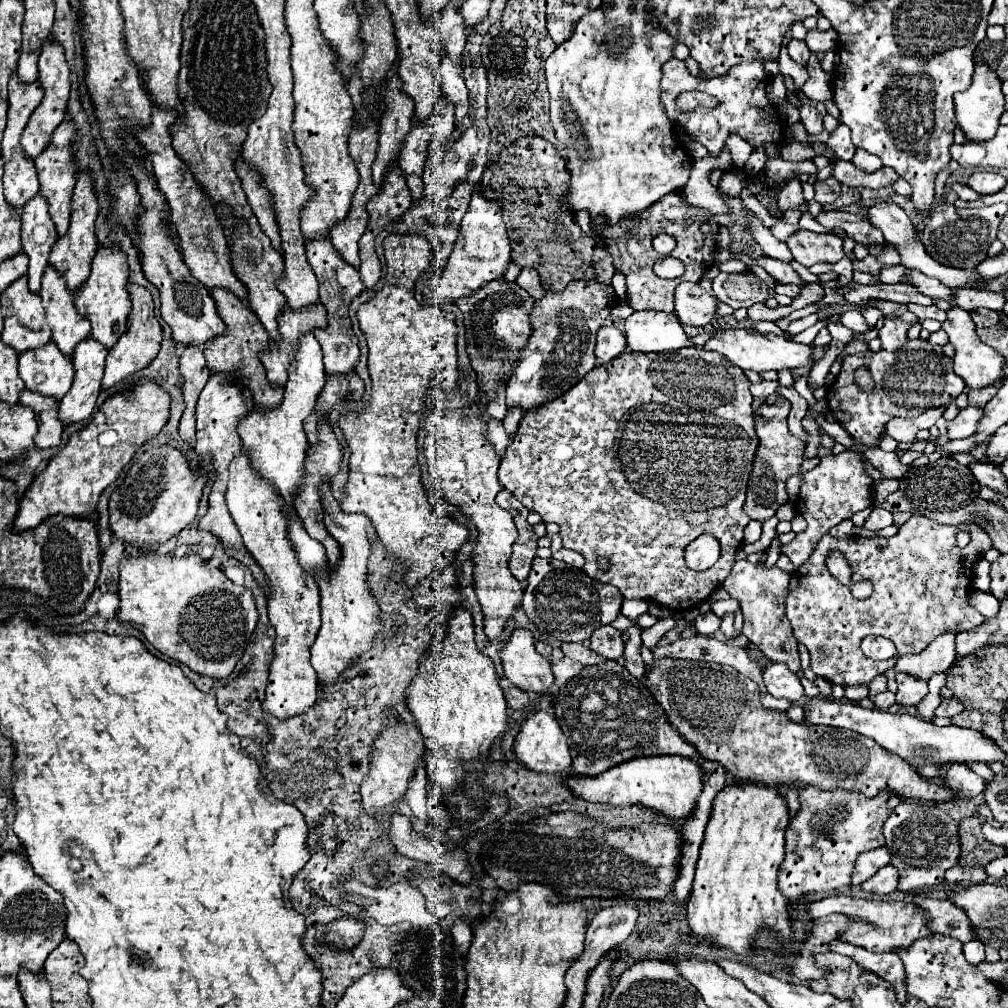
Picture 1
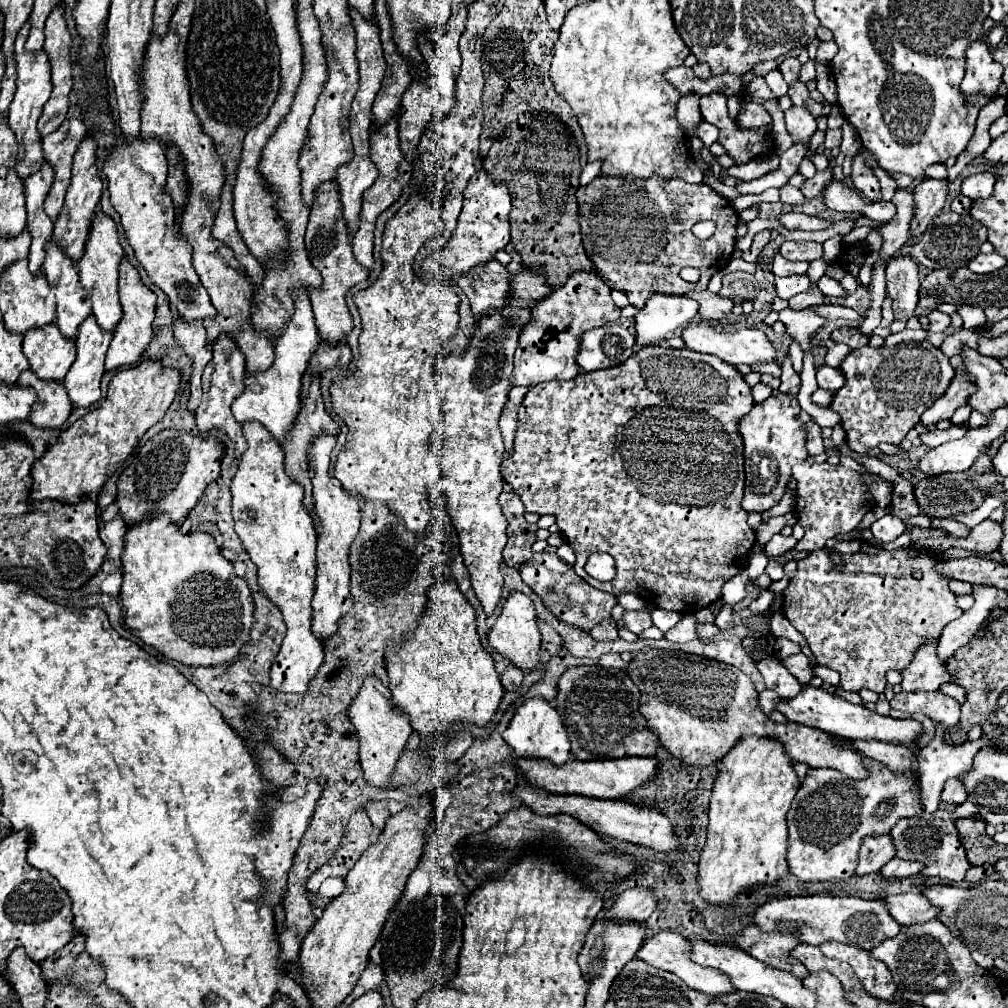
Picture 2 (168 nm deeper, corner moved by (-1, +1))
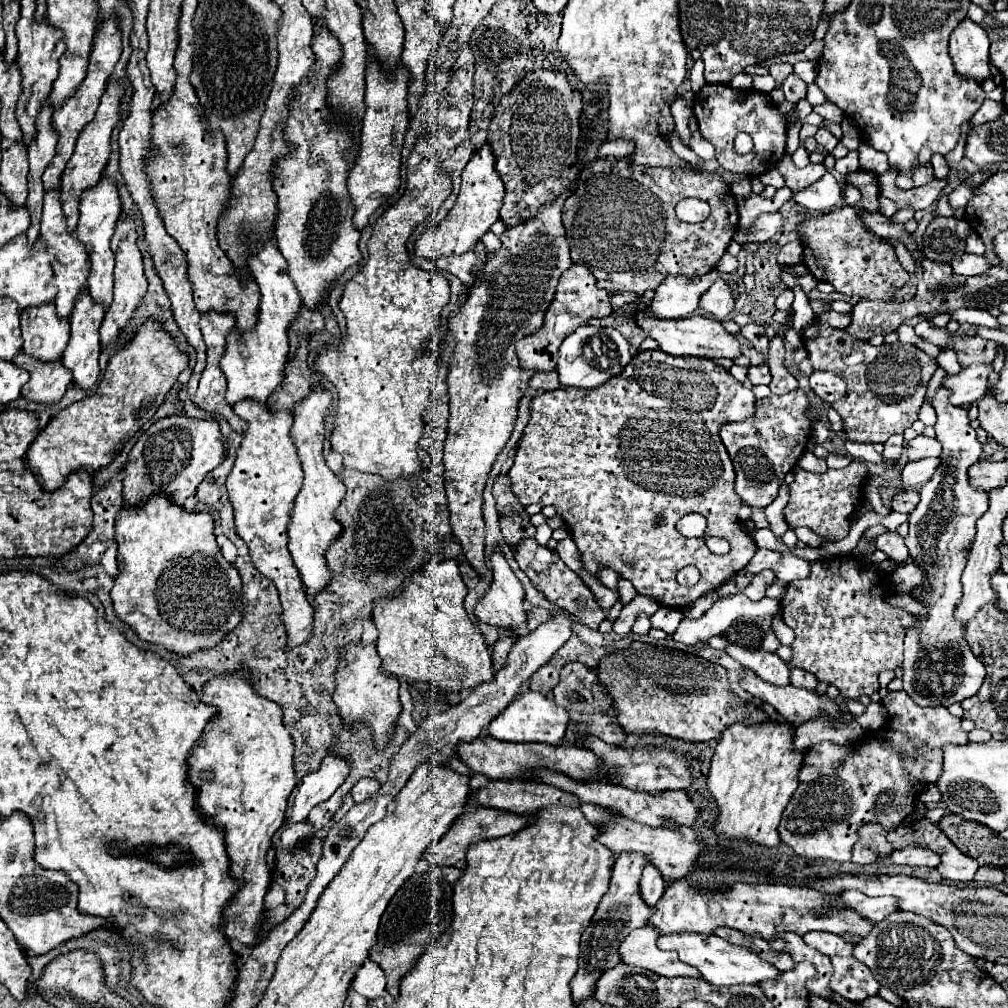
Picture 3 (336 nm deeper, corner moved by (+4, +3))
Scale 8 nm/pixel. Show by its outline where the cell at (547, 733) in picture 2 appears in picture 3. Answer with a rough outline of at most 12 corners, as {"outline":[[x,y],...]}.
{"outline":[[538,692],[510,702],[486,732],[558,746],[568,714]]}

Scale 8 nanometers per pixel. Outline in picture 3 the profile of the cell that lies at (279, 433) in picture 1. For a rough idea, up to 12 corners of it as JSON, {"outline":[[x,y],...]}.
{"outline":[[276,240],[248,256],[258,322],[232,330],[220,370],[226,400],[280,388],[288,326],[302,306]]}

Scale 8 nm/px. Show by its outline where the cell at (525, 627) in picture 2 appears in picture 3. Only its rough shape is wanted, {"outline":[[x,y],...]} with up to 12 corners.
{"outline":[[490,554],[492,584],[478,620],[508,628],[526,622],[524,588],[506,558]]}

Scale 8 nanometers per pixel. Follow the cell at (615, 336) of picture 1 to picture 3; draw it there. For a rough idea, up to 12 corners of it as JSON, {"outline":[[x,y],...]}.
{"outline":[[580,326],[560,346],[562,388],[598,388],[632,360],[614,328]]}

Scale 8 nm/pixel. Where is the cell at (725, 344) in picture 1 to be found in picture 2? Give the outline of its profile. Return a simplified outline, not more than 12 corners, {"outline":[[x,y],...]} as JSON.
{"outline":[[691,322],[689,350],[739,366],[773,362],[759,328]]}

